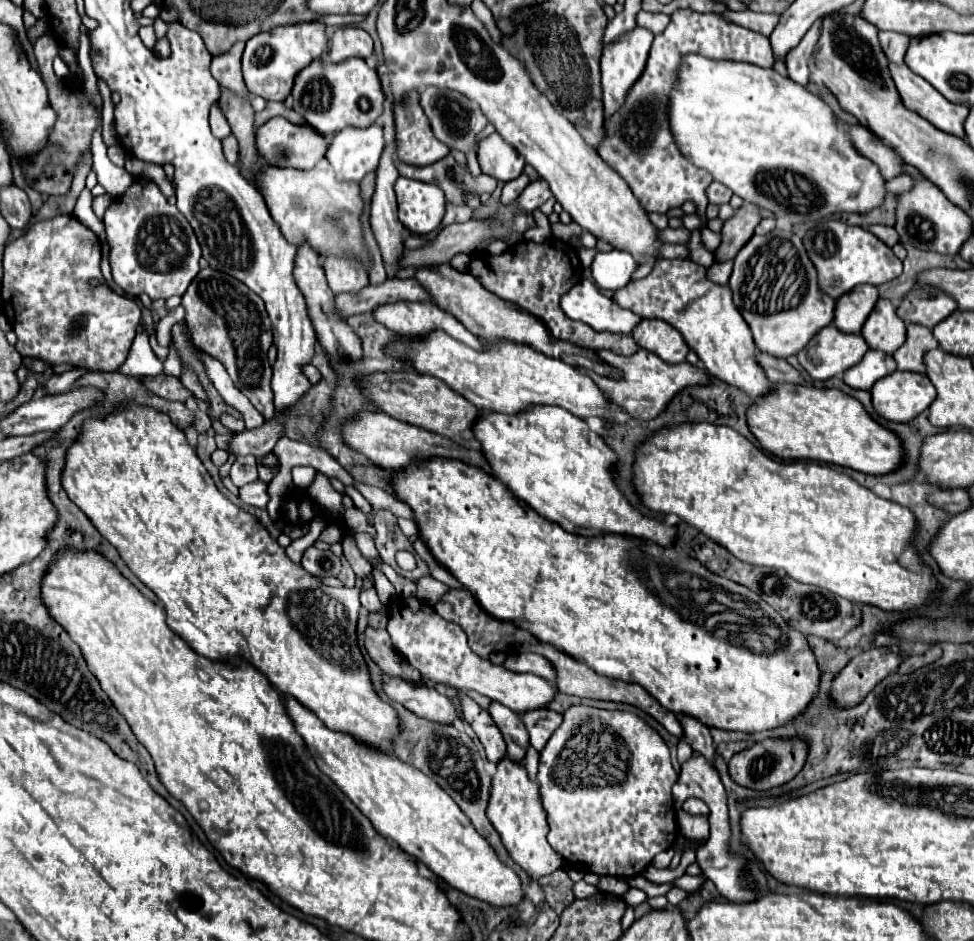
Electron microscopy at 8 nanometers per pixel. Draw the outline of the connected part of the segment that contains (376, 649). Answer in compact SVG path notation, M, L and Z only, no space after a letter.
M366 628L364 632L364 648L368 652L368 656L382 668L384 674L390 676L402 676L408 678L412 682L422 680L422 676L410 666L410 664L402 664L402 656L394 650L390 636L386 630L374 630L374 628Z

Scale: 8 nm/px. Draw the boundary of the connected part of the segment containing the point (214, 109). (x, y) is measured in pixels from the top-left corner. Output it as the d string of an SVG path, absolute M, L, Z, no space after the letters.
M217 102L210 109L209 124L212 134L220 140L231 134L230 126Z

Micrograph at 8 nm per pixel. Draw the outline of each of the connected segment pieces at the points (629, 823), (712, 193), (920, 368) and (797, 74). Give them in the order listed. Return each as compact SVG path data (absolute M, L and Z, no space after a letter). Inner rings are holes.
M570 706L564 712L564 722L540 752L538 784L548 814L550 846L576 870L614 878L640 876L656 854L672 848L678 840L676 810L670 794L676 780L678 774L672 768L664 738L638 714Z
M712 182L712 184L708 186L708 190L706 190L706 196L708 196L708 200L714 202L714 204L726 204L726 202L730 202L732 192L730 192L726 186L722 186L722 184L718 184L718 182Z
M910 324L908 326L908 334L906 334L906 342L900 346L898 352L894 352L894 360L898 362L898 370L902 372L924 372L924 354L928 350L938 348L938 340L934 338L932 330L926 326L918 326L918 324Z
M814 22L812 30L806 32L806 36L800 40L800 44L786 56L786 66L788 66L788 78L806 86L808 84L808 58L814 50L814 44L818 42L820 34L820 22Z

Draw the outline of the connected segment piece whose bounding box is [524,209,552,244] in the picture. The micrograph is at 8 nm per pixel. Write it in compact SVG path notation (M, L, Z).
M539 209L533 211L532 215L534 216L536 226L524 233L524 239L526 241L532 241L534 243L541 244L545 239L550 237L552 233L551 224L548 217Z

